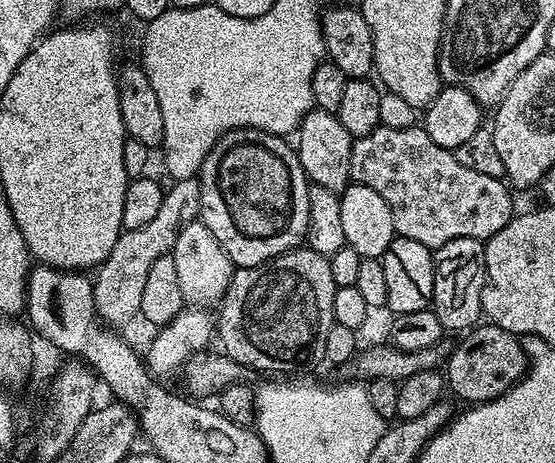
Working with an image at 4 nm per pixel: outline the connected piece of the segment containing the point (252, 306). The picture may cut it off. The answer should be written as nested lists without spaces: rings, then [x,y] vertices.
[[[299,246],[272,258],[267,264],[257,264],[251,268],[235,267],[232,278],[228,282],[228,290],[223,294],[220,307],[216,312],[216,340],[222,343],[221,351],[227,356],[231,356],[236,362],[240,362],[246,368],[258,372],[282,372],[278,374],[294,374],[297,368],[310,368],[313,364],[322,364],[325,361],[324,341],[328,338],[328,330],[334,325],[334,315],[332,314],[332,298],[334,297],[334,283],[332,282],[332,266],[329,259],[321,256],[316,250]]]

